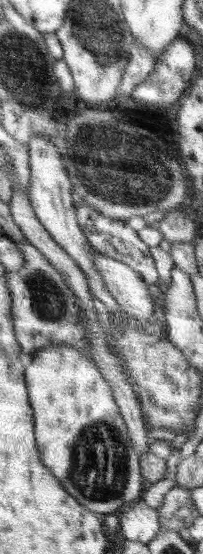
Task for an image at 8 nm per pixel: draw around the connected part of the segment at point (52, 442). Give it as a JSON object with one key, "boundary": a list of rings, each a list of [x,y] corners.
{"boundary":[[[44,347],[26,361],[26,389],[34,416],[36,447],[44,467],[78,503],[97,514],[114,514],[122,505],[139,501],[146,484],[140,473],[139,456],[134,451],[125,421],[120,416],[109,383],[94,360],[74,347]]]}

